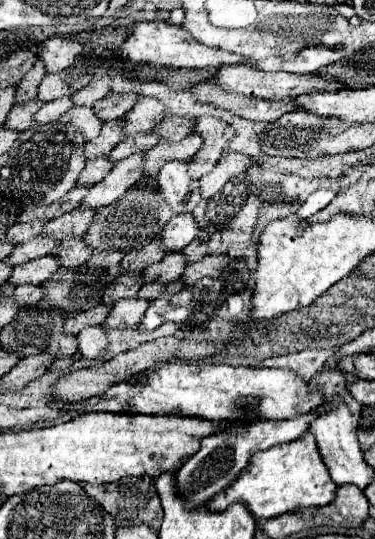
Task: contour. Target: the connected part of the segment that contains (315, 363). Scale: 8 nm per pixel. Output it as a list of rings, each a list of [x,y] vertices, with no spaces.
[[[302,350],[296,354],[286,354],[286,356],[276,356],[260,362],[258,368],[290,368],[294,370],[304,382],[308,382],[316,372],[320,372],[326,364],[326,360],[338,352],[334,350]]]

